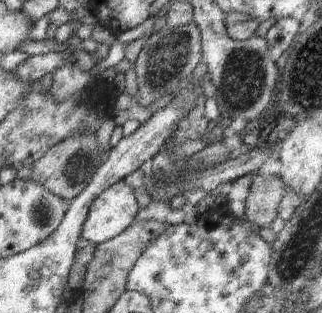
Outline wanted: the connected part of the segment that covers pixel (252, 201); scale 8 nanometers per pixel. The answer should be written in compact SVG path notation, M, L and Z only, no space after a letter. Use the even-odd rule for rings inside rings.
M256 173L245 199L244 219L259 228L267 228L277 218L279 204L284 196L284 184L280 177L265 179Z

